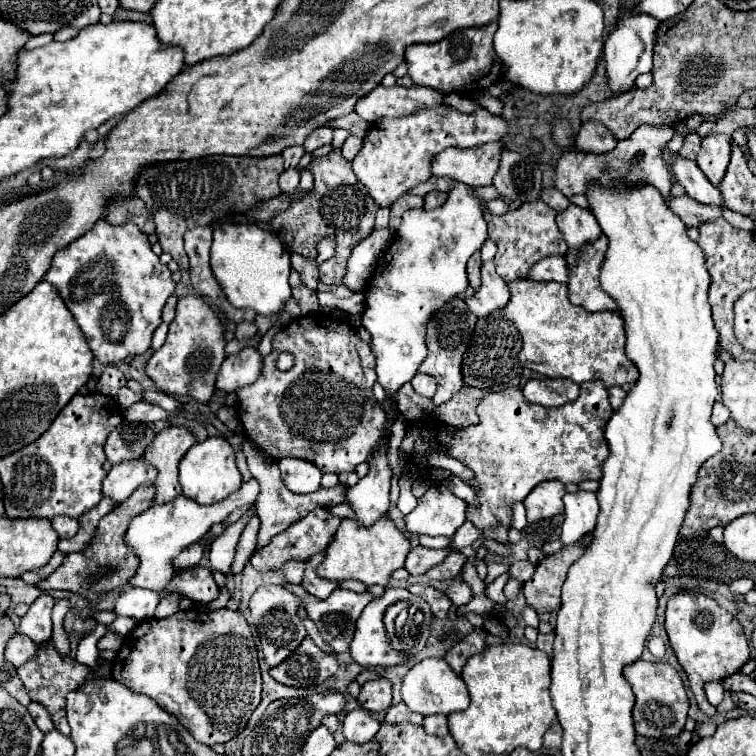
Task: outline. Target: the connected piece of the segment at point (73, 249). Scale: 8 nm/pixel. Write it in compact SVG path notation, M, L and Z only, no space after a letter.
M98 220L90 232L68 244L52 258L50 270L44 274L44 282L52 284L58 290L60 298L82 328L94 356L102 364L118 364L124 358L144 354L150 348L152 334L162 324L162 308L176 288L170 274L172 272L168 266L162 264L160 258L152 252L148 236L140 232L140 228L134 224L110 226L108 222Z

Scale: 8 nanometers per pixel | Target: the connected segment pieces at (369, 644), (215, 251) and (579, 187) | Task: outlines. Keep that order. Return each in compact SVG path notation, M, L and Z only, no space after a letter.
M386 588L384 596L372 600L360 614L358 622L356 622L356 634L354 634L354 640L350 644L350 654L354 658L356 664L364 666L364 668L372 668L372 666L398 666L398 664L404 664L412 658L412 654L404 654L404 652L396 652L392 642L388 640L388 632L384 632L384 612L390 604L398 602L398 600L410 600L410 602L422 602L418 596L410 594L406 588Z
M220 224L214 228L210 266L226 300L234 308L254 310L260 316L276 320L258 345L260 354L265 357L272 350L272 336L288 324L284 314L286 304L292 298L292 288L288 284L290 252L278 238L274 238L268 230L258 228L256 224Z
M642 124L634 130L634 134L626 140L620 140L616 148L608 154L582 154L582 152L566 152L556 164L554 174L554 188L558 188L564 196L574 194L586 194L588 186L598 184L604 188L632 188L640 184L652 184L660 190L660 194L666 200L672 200L672 170L668 168L668 162L664 160L664 146L672 140L674 126L670 124Z

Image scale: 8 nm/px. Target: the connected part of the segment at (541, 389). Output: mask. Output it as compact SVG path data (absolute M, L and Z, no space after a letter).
M532 378L520 388L524 400L540 406L562 406L566 402L572 402L578 398L578 390L580 386L566 378L556 378L556 380Z

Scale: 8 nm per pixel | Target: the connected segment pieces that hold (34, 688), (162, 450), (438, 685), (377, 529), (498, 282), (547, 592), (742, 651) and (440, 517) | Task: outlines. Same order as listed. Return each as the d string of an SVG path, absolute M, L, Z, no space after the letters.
M50 638L48 642L44 642L44 644L40 644L38 656L36 656L34 660L30 660L30 662L24 664L22 668L18 668L18 676L20 676L20 680L24 682L24 686L26 686L28 694L30 694L30 698L32 698L34 702L40 702L40 704L44 704L44 706L48 708L50 718L52 718L56 730L58 730L60 734L64 734L64 736L70 734L70 726L68 726L68 722L66 722L66 694L72 692L72 690L76 690L78 686L82 686L84 680L90 676L90 672L92 672L92 670L90 670L88 666L80 664L78 660L74 660L70 654L68 654L68 656L62 656L62 654L54 648L52 638Z
M170 426L162 430L154 442L146 448L144 460L150 466L156 466L158 478L154 482L156 496L154 504L168 504L176 496L180 496L182 486L178 482L178 462L188 452L190 446L196 444L196 438L182 426Z
M426 658L418 662L416 666L412 666L410 672L402 680L400 692L402 692L404 704L412 712L420 712L424 716L432 716L432 714L448 716L452 712L466 710L470 704L470 696L466 692L464 680L458 674L454 674L454 670L442 658Z
M388 516L380 518L370 528L358 526L356 520L342 520L340 528L336 530L334 542L328 546L328 554L324 562L316 568L316 574L332 582L354 578L364 582L366 586L372 586L372 584L388 586L392 572L398 568L404 568L408 552L410 552L408 538L394 526L394 522Z
M492 260L484 262L482 264L482 286L472 298L466 298L468 308L478 318L484 318L484 316L492 314L494 310L504 308L508 304L508 300L510 300L508 286L502 280L502 276L498 276L494 262Z
M576 542L572 546L564 546L556 554L550 554L536 564L532 578L522 584L522 594L538 614L560 608L560 588L566 572L584 554L584 550L586 548L582 546L582 542Z
M682 592L668 600L666 632L680 666L688 674L690 690L694 692L700 710L706 716L714 716L716 708L706 700L702 688L708 680L724 680L736 674L750 660L750 640L744 634L742 624L728 610L720 608L710 596Z
M432 486L418 500L418 506L406 514L406 530L428 536L454 536L466 520L466 502L450 492L448 486Z

